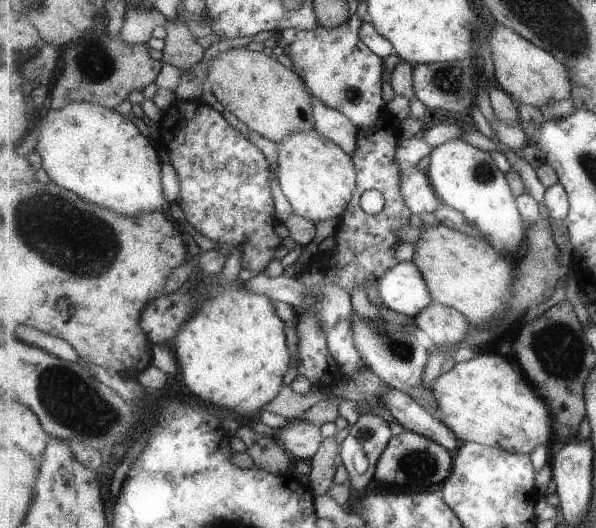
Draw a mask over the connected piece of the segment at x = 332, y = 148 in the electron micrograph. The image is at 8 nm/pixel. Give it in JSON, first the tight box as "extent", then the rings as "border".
{"extent":[278,129,358,222],"border":[[[316,129],[294,132],[278,146],[278,184],[293,208],[293,213],[313,222],[344,218],[351,204],[358,174],[353,157],[335,141],[322,137]]]}

